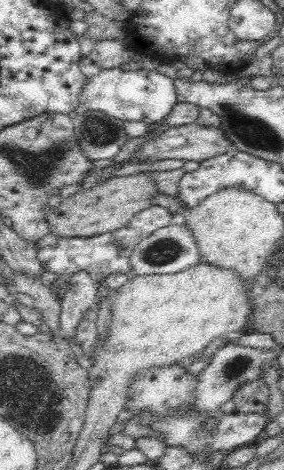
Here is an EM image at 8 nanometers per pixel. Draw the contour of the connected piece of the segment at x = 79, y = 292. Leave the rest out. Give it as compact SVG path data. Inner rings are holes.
M79 270L70 276L71 287L64 294L60 304L60 330L57 337L75 340L83 312L95 306L97 281L86 270Z

